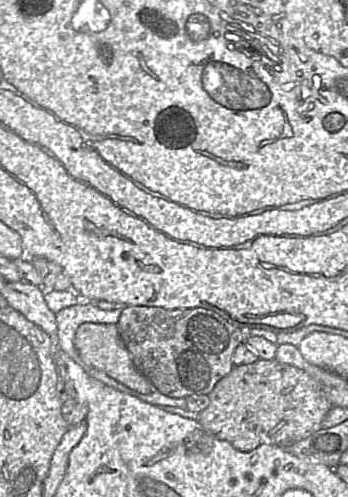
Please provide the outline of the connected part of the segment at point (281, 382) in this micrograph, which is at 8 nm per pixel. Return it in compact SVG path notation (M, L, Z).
M259 359L251 364L233 366L230 373L222 378L214 387L214 389L208 394L210 398L209 406L198 413L200 415L199 422L205 431L212 434L213 436L229 442L235 449L242 452L249 452L256 449L258 446L263 444L275 445L283 448L289 448L291 445L309 437L311 434L317 432L322 428L322 422L327 413L332 408L330 401L326 394L317 384L317 382L309 376L306 372L298 369L294 366L279 362L277 359L264 360Z

